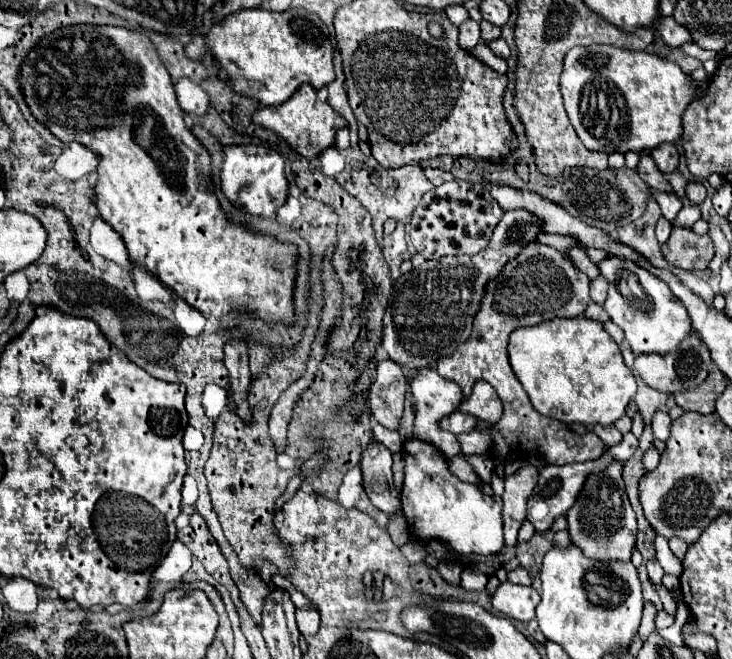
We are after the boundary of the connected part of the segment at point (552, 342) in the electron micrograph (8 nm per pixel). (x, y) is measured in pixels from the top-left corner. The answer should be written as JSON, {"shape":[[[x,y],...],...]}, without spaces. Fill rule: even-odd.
{"shape":[[[585,316],[553,318],[537,326],[515,330],[509,336],[509,362],[521,386],[525,388],[533,408],[541,416],[559,420],[563,424],[579,422],[585,426],[611,426],[625,414],[625,408],[637,390],[637,382],[631,370],[625,366],[615,340],[603,330],[601,322],[589,320]]]}

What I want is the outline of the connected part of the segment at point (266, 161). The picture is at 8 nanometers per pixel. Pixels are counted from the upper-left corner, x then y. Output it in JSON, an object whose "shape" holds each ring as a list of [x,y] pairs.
{"shape":[[[265,144],[249,146],[225,146],[221,164],[221,192],[223,196],[241,212],[249,216],[269,218],[275,214],[277,206],[283,206],[287,198],[287,178],[285,160],[275,148]]]}

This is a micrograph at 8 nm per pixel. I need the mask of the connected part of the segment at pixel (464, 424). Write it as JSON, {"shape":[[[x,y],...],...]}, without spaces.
{"shape":[[[453,412],[445,418],[439,420],[439,428],[447,430],[447,432],[453,432],[453,434],[463,434],[463,432],[469,432],[475,428],[475,422],[477,418],[471,416],[471,414],[461,414],[461,412]]]}

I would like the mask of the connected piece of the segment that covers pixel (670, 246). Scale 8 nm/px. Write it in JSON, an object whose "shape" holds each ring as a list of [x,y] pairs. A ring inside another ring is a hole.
{"shape":[[[673,226],[673,232],[665,244],[661,244],[665,260],[683,270],[705,270],[713,258],[711,238],[695,234],[691,228]]]}

